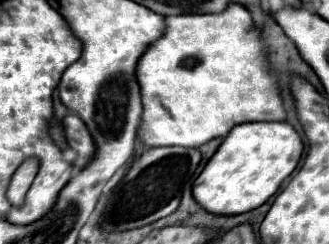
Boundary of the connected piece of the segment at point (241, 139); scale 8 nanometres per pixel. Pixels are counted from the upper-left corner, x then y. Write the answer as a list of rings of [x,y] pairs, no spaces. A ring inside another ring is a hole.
[[[284,121],[236,125],[222,141],[218,151],[208,159],[194,181],[192,195],[204,211],[214,215],[238,215],[266,203],[296,169],[302,157],[302,139],[292,125]]]

